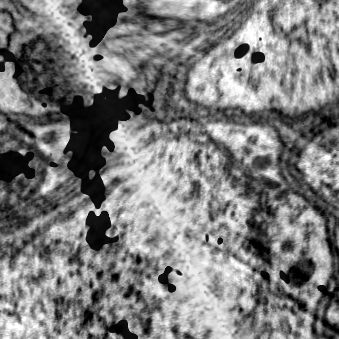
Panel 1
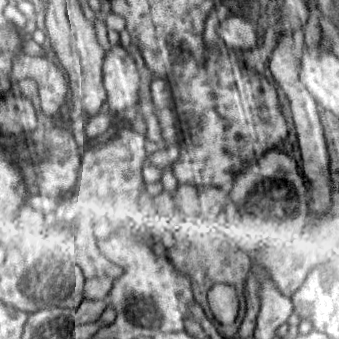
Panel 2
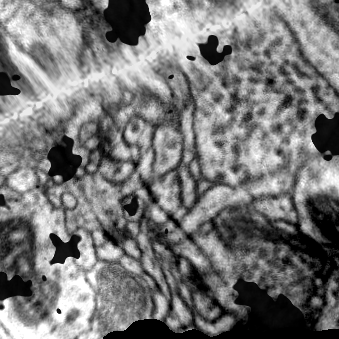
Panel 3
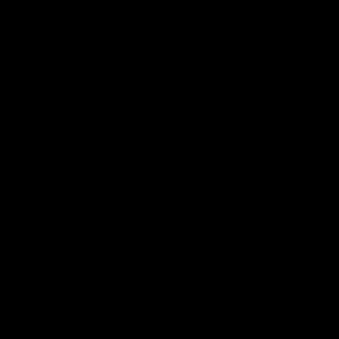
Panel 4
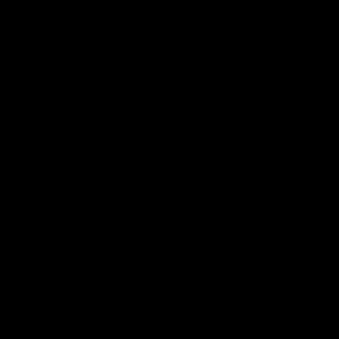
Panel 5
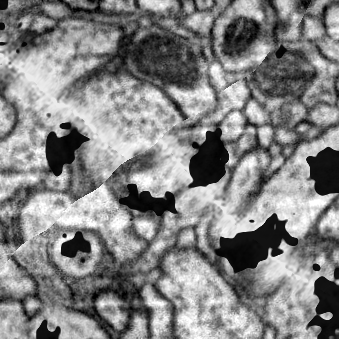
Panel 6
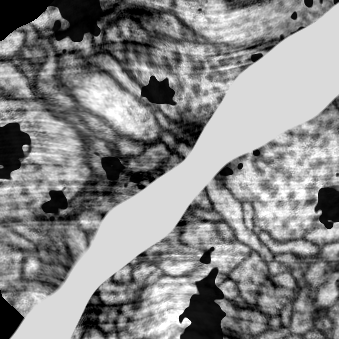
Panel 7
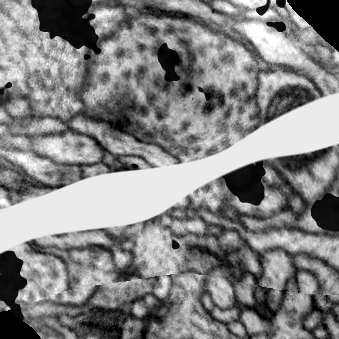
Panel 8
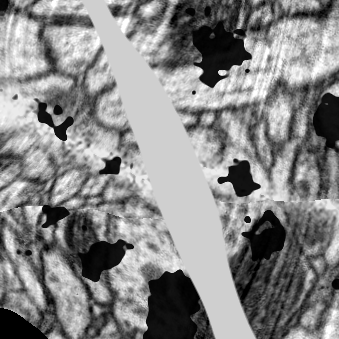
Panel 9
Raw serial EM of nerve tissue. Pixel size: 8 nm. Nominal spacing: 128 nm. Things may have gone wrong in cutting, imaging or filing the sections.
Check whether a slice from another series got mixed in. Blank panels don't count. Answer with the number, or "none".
1

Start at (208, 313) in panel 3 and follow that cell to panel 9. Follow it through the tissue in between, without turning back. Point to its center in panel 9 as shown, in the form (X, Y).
(80, 235)

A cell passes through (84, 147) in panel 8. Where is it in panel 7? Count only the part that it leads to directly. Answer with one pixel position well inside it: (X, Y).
(104, 95)

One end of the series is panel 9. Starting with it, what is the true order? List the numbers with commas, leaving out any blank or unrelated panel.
9, 6, 2, 8, 7, 3

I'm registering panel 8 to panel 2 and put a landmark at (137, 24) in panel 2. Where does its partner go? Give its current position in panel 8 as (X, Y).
(59, 109)

